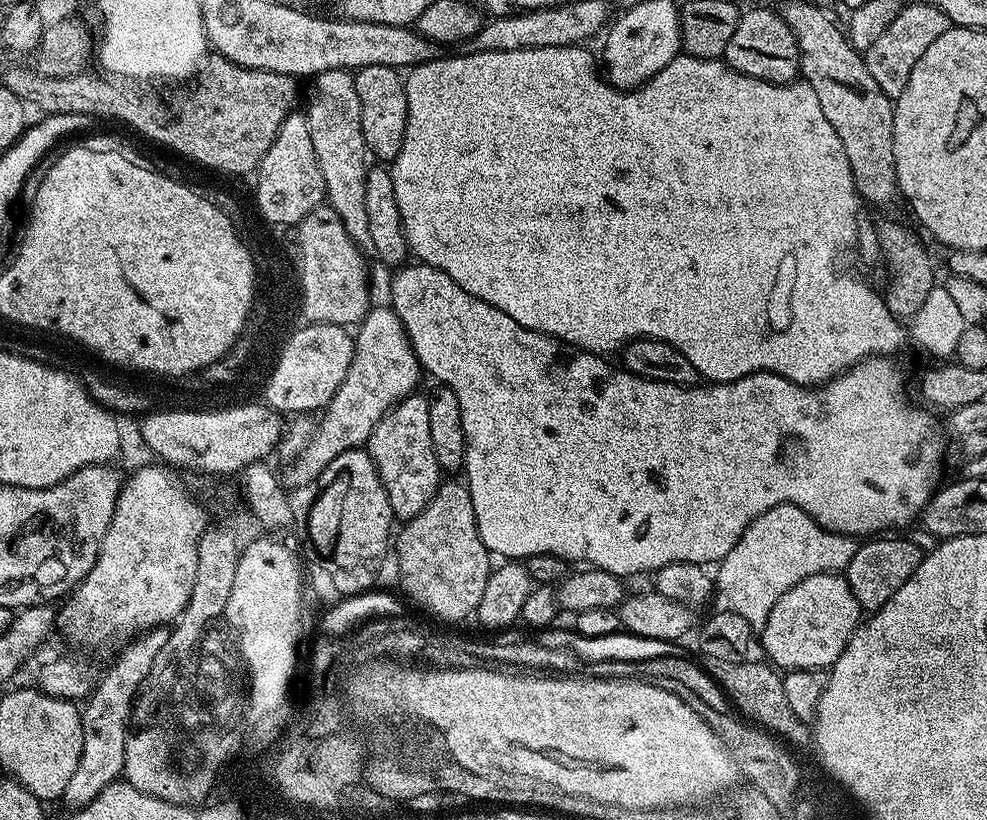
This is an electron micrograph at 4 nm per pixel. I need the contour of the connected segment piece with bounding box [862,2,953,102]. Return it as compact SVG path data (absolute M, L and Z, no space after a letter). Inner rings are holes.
M932 3L911 4L901 8L898 18L894 18L894 22L890 22L890 26L886 26L886 31L875 40L874 46L870 46L870 50L862 53L866 62L866 70L870 70L874 82L878 82L882 94L886 94L888 99L893 102L899 98L902 90L906 90L906 82L910 82L910 70L914 70L914 66L918 66L918 58L922 58L922 54L926 54L926 50L930 50L930 45L938 38L942 38L942 34L946 34L948 28L953 27L950 18L946 18L946 14L942 14L942 10L935 8Z

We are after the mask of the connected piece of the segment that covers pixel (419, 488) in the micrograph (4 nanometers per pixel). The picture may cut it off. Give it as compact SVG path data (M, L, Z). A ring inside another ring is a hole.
M412 393L392 407L371 431L366 445L386 486L393 515L402 522L417 516L442 483L442 473L431 445L428 399L420 395Z

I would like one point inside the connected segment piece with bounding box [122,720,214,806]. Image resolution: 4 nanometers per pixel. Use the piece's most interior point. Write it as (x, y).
(149, 765)

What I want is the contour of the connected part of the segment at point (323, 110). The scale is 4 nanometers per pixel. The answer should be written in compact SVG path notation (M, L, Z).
M347 69L328 70L317 75L313 83L314 90L306 107L306 118L314 154L322 170L327 205L342 219L346 232L361 253L375 255L366 213L365 174L368 162L365 162L365 158L368 158L368 151L362 134L361 102L355 77Z

